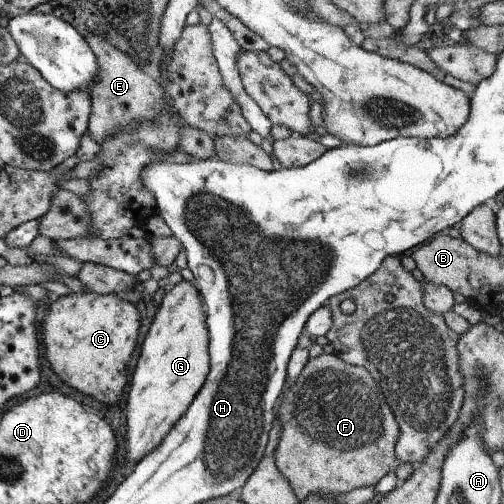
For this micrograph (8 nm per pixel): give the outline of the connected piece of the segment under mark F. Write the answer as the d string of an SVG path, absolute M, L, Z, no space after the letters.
M323 353L309 358L296 383L283 389L280 408L276 411L282 424L282 436L274 452L275 464L300 501L310 494L345 495L358 488L375 486L398 460L395 446L400 428L378 382L364 367L350 365L334 354Z

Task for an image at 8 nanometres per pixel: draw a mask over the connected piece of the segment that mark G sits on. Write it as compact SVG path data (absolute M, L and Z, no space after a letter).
M192 281L176 283L163 296L150 329L142 342L140 357L126 398L126 460L140 462L150 454L172 426L184 416L210 372L206 312L200 292Z

